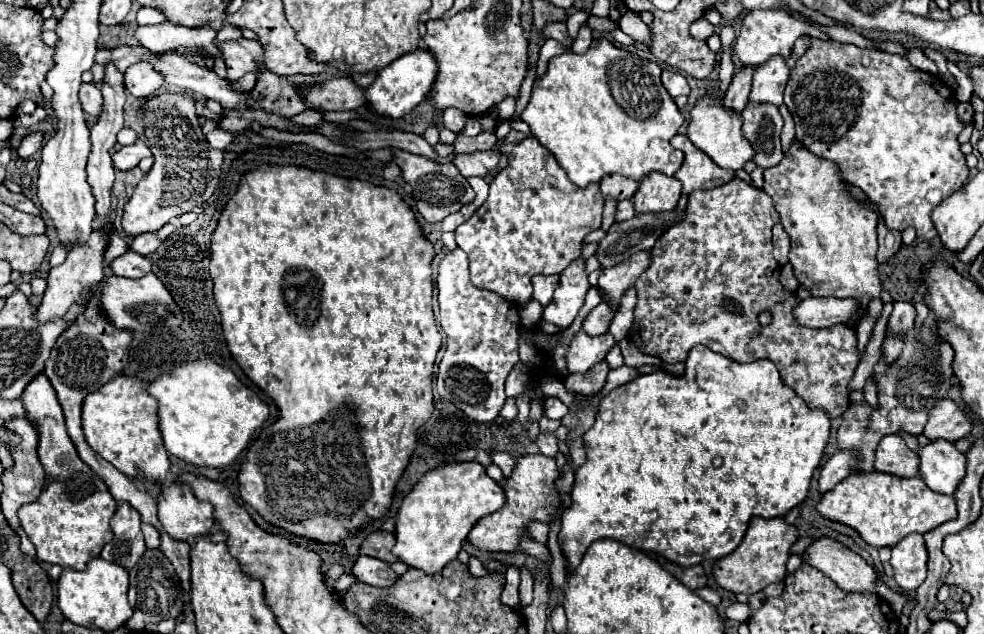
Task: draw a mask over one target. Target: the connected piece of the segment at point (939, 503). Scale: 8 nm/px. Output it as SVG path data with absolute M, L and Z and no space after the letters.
M871 471L845 477L821 497L817 511L827 519L857 529L869 545L893 547L909 533L927 533L937 525L957 517L957 503L953 495L941 495L925 487L921 475L895 477L889 473Z

